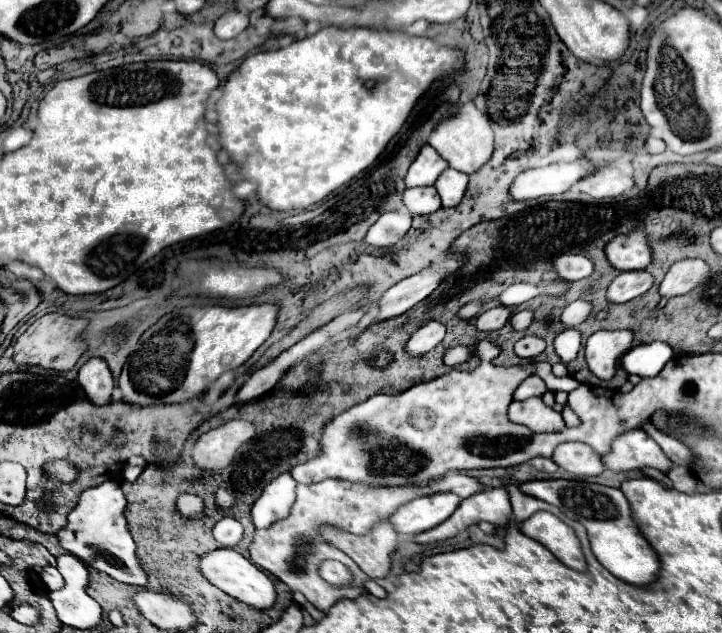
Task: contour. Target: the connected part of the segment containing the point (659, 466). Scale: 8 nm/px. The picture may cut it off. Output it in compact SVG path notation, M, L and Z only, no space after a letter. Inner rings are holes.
M632 428L616 436L602 462L612 472L642 472L644 468L670 472L674 468L674 462L668 460L662 448L642 428Z

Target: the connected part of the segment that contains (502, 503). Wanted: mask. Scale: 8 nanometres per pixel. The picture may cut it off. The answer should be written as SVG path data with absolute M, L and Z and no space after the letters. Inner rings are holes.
M494 488L480 494L474 494L470 498L464 498L460 508L456 510L454 518L448 522L432 528L430 532L424 532L416 536L416 542L432 542L432 540L446 540L462 530L466 530L472 524L490 522L494 526L506 528L512 520L512 502L506 488Z

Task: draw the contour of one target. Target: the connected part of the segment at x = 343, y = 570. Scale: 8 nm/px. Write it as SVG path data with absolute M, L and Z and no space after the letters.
M326 560L322 566L320 566L320 574L326 582L330 584L336 584L336 586L342 586L342 584L348 584L352 580L348 568L342 564L342 562L336 562L336 560Z

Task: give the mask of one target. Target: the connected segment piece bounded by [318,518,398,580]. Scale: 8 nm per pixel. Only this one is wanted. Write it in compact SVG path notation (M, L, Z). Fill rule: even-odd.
M390 518L376 522L372 532L356 536L332 526L320 526L318 533L332 546L346 552L372 580L388 576L392 568L392 552L398 542Z

